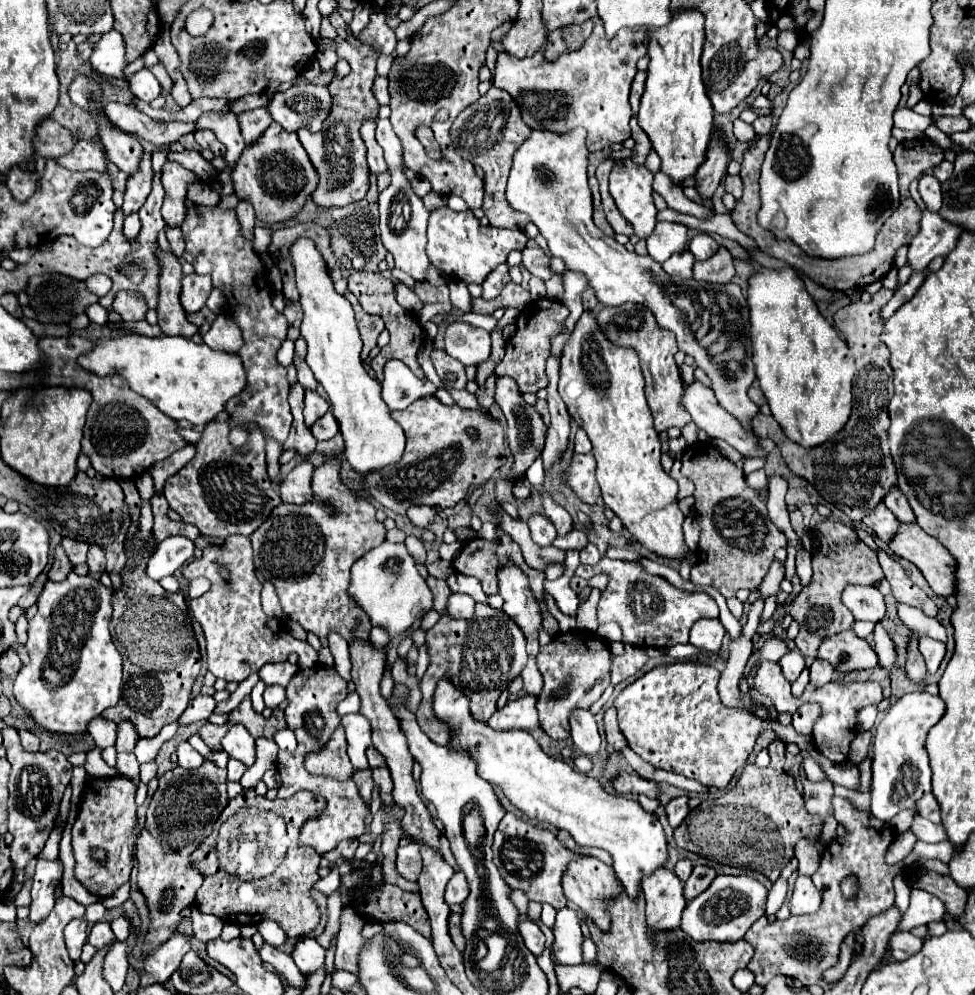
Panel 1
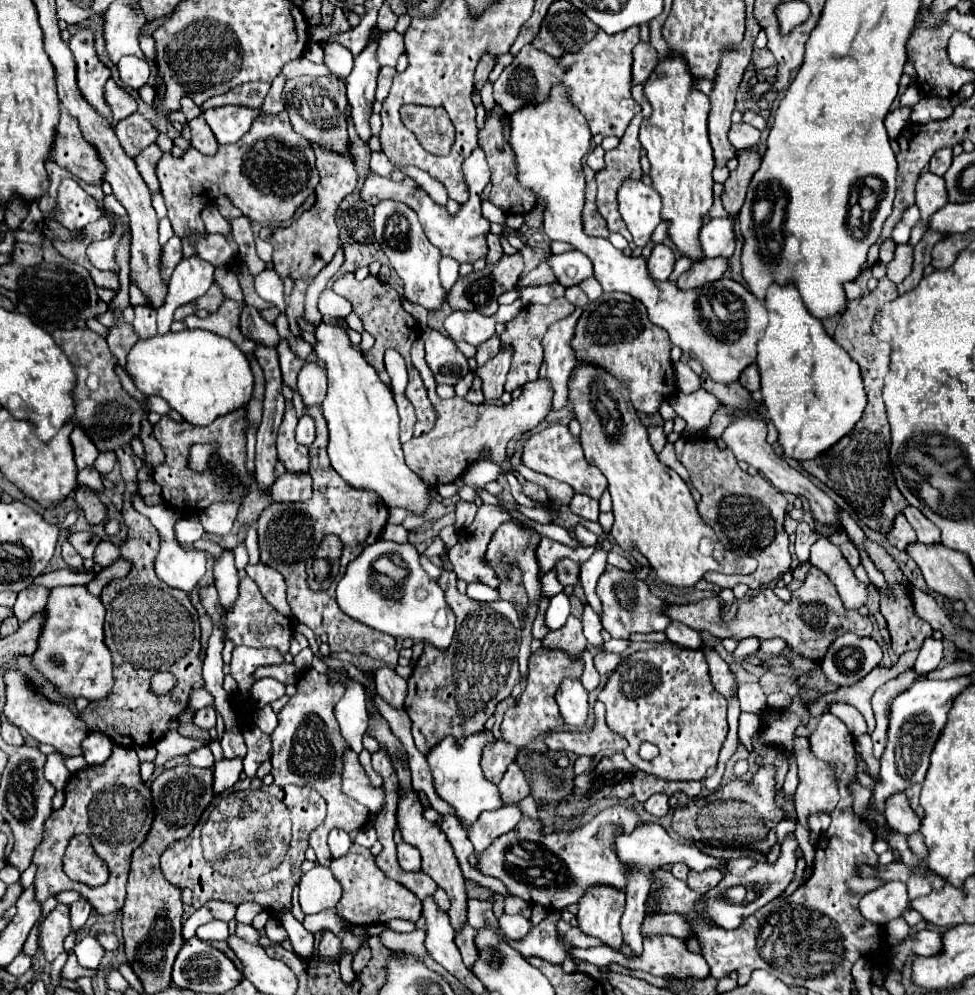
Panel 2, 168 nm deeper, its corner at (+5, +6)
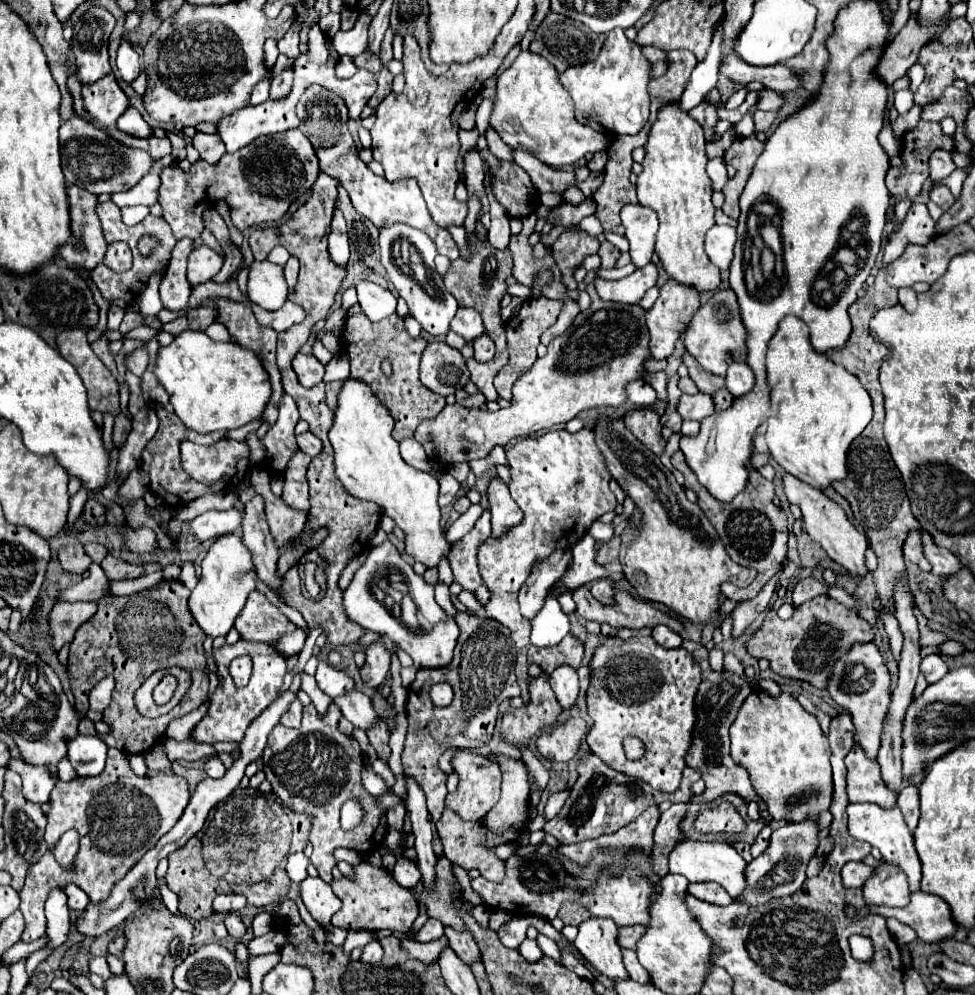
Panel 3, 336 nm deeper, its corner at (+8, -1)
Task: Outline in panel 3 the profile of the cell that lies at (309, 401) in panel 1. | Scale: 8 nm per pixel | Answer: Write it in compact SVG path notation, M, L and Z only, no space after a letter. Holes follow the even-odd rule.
M298 353L294 357L292 367L294 367L296 375L298 375L298 383L302 383L302 387L306 387L306 389L318 385L322 381L322 377L324 377L324 365L312 355Z

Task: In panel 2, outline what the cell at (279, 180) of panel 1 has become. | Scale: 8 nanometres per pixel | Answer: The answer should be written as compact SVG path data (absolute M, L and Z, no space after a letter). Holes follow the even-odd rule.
M287 112L261 116L261 120L253 122L253 128L241 144L221 146L213 156L205 156L195 148L189 148L181 158L165 152L157 164L157 178L169 210L167 216L179 238L205 234L201 220L205 192L211 200L227 196L249 220L285 222L319 184L315 152L311 144L293 130Z

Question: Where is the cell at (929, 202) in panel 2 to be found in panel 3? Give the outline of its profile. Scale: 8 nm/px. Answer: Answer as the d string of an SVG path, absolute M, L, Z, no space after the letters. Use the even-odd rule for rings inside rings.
M934 185L930 189L930 201L934 201L942 211L946 211L954 203L954 195L946 185Z

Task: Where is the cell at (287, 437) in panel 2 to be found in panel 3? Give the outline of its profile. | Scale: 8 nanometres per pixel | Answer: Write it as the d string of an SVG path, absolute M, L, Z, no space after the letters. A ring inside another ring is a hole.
M294 451L290 457L284 475L284 493L282 499L292 505L294 509L302 509L308 513L308 481L306 481L306 469L310 465L312 457L308 457L302 451Z

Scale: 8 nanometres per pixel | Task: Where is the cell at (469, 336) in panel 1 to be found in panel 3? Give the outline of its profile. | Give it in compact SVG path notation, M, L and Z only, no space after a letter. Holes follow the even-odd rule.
M460 307L456 311L456 317L452 319L450 329L454 333L458 333L460 337L464 337L466 341L474 341L486 333L484 323L480 319L480 313L474 309L466 309L466 307Z

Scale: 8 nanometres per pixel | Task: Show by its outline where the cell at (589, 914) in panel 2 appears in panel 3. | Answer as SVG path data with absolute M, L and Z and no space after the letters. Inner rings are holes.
M590 917L582 921L578 925L578 937L574 939L574 947L606 977L628 977L618 945L618 927L612 919Z

